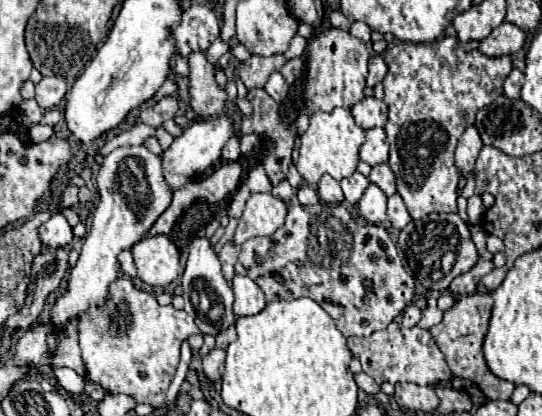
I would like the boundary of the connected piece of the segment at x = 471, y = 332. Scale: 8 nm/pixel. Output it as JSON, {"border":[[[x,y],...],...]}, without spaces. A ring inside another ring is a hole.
{"border":[[[474,293],[474,295],[466,295],[460,297],[448,311],[444,311],[444,319],[434,325],[430,329],[432,337],[436,339],[440,351],[446,357],[448,367],[452,369],[454,377],[468,377],[472,381],[478,381],[478,387],[490,397],[490,399],[508,399],[514,391],[514,385],[498,379],[490,373],[490,369],[486,367],[484,355],[482,355],[482,341],[484,335],[488,331],[488,321],[490,321],[490,313],[492,313],[492,297],[490,293]]]}

